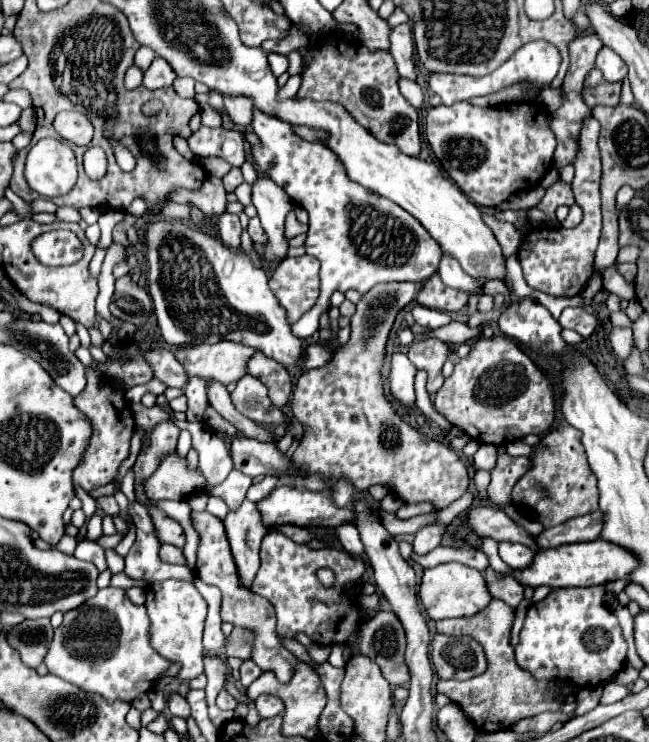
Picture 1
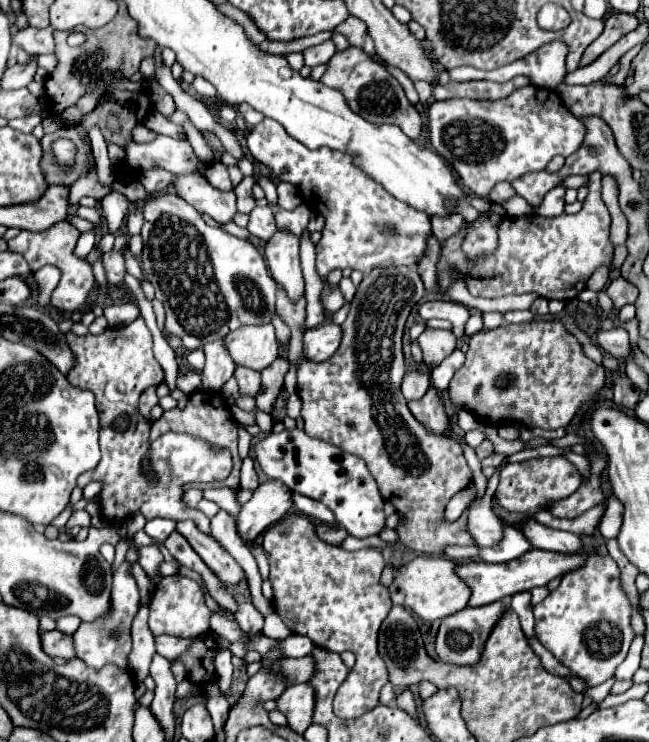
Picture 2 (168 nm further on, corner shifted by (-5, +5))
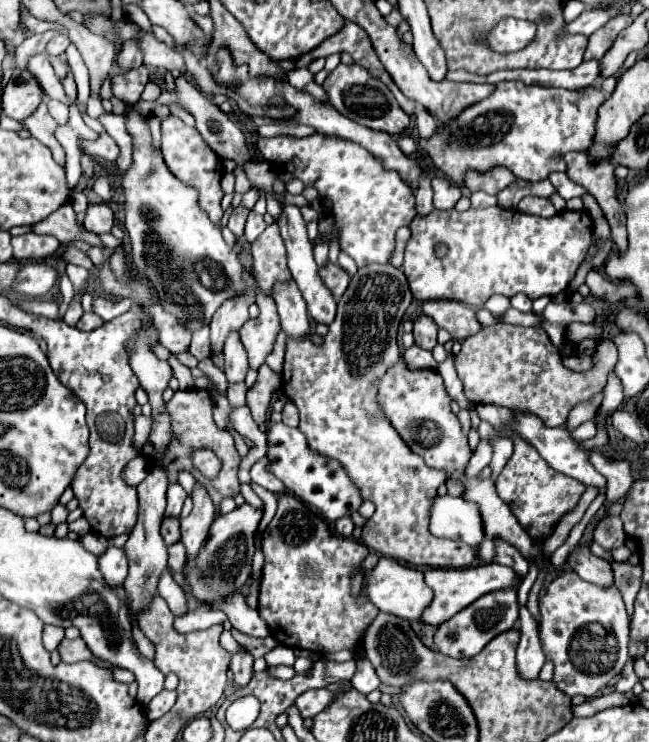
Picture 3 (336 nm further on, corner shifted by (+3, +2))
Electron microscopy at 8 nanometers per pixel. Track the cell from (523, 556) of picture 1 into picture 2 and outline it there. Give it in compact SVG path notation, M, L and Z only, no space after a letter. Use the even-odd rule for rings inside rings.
M507 457L503 460L496 472L488 479L487 495L479 505L471 505L469 511L469 531L473 535L473 539L481 545L481 547L493 547L497 543L501 543L501 531L503 531L503 521L495 515L493 505L491 505L491 497L496 491L499 483L500 471L507 464Z

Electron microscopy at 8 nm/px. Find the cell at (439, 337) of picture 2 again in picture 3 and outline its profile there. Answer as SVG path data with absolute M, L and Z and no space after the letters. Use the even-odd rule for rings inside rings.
M419 314L413 320L413 336L421 348L433 350L437 344L437 324L427 314Z

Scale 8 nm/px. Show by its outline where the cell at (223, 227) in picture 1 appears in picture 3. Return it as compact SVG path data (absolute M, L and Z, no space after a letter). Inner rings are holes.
M167 116L161 122L161 152L165 158L167 168L177 174L179 180L195 186L199 190L199 202L201 208L209 214L209 220L213 224L219 224L221 216L223 216L223 208L221 208L221 198L223 198L223 190L221 190L221 178L225 174L221 158L217 154L213 154L213 150L209 150L207 142L201 138L201 134L197 134L195 126L187 126L183 120L179 120L177 116Z

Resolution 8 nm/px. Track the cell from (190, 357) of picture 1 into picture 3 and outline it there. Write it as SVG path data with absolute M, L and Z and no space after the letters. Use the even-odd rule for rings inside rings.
M259 292L257 306L259 306L259 316L249 318L245 326L239 330L241 342L249 354L249 364L253 368L259 368L265 362L265 358L273 352L277 332L281 332L275 302L267 298L263 292Z

